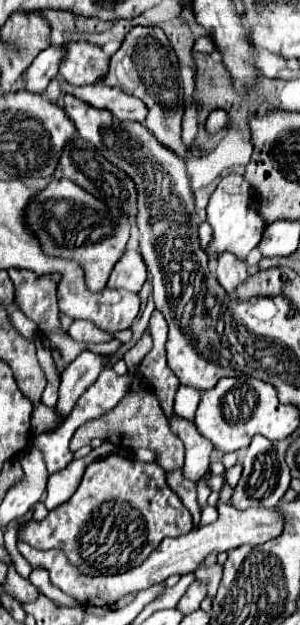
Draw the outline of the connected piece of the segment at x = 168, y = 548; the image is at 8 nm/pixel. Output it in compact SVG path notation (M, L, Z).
M219 504L217 510L219 510L217 522L213 522L209 526L201 526L185 536L165 538L159 544L157 552L153 552L153 556L149 556L141 566L137 566L125 574L117 574L117 576L97 576L97 578L85 576L77 568L73 568L73 564L69 564L69 560L63 556L61 550L41 552L41 550L29 548L29 544L25 544L25 542L19 542L19 552L29 560L29 564L47 568L51 584L57 586L59 590L63 590L65 594L69 594L71 598L75 598L81 606L109 606L131 592L141 592L157 582L165 582L173 574L187 574L187 572L197 570L211 552L219 554L225 550L239 548L243 544L257 546L257 544L263 544L263 542L279 536L283 530L283 518L275 510L265 510L265 508L237 510L229 504Z

